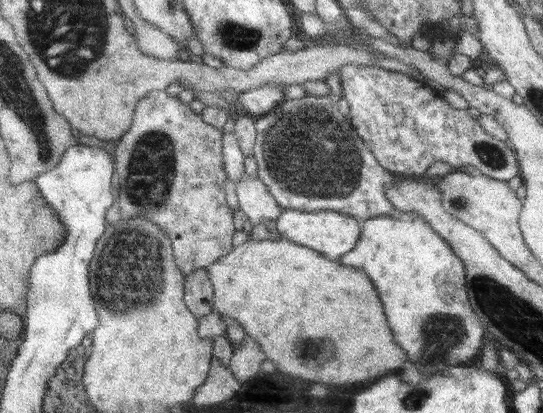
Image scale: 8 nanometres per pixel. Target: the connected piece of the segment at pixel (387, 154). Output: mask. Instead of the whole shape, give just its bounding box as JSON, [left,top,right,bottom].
[339,63,519,181]

